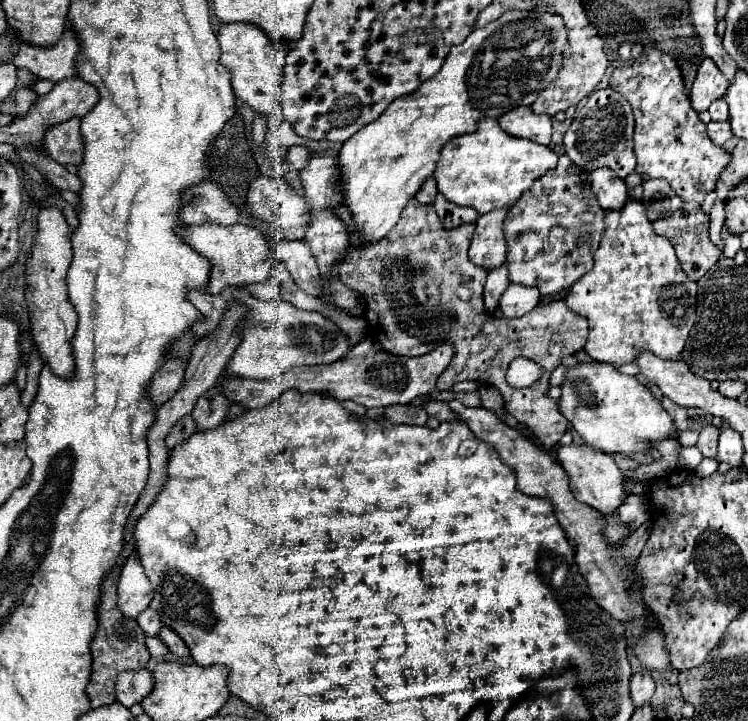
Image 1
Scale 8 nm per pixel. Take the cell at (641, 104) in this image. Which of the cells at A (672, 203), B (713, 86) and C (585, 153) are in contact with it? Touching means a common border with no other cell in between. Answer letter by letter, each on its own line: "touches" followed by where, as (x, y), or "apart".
A: touches (668, 186)
B: touches (691, 104)
C: touches (634, 122)

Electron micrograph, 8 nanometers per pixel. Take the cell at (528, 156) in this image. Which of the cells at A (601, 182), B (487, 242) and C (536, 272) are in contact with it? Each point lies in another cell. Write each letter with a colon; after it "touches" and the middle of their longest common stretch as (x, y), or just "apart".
A: apart
B: touches (494, 209)
C: touches (534, 183)

